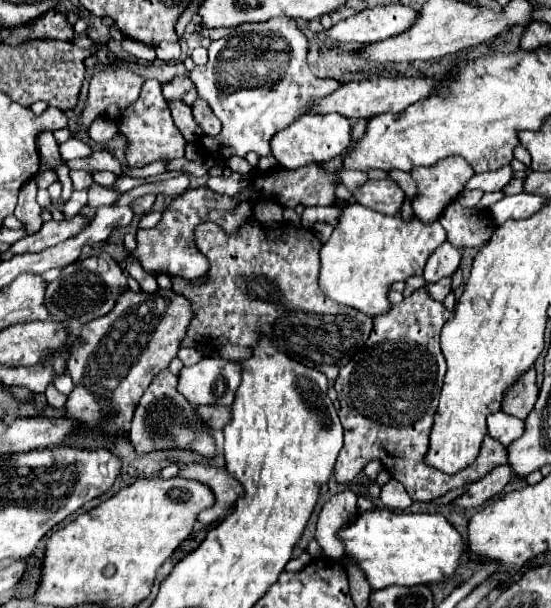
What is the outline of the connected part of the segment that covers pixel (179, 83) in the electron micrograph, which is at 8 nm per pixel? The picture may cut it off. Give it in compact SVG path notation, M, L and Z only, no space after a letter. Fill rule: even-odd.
M186 75L176 77L174 81L162 85L162 93L164 93L166 99L180 99L186 105L192 105L194 99L196 99L196 87Z

